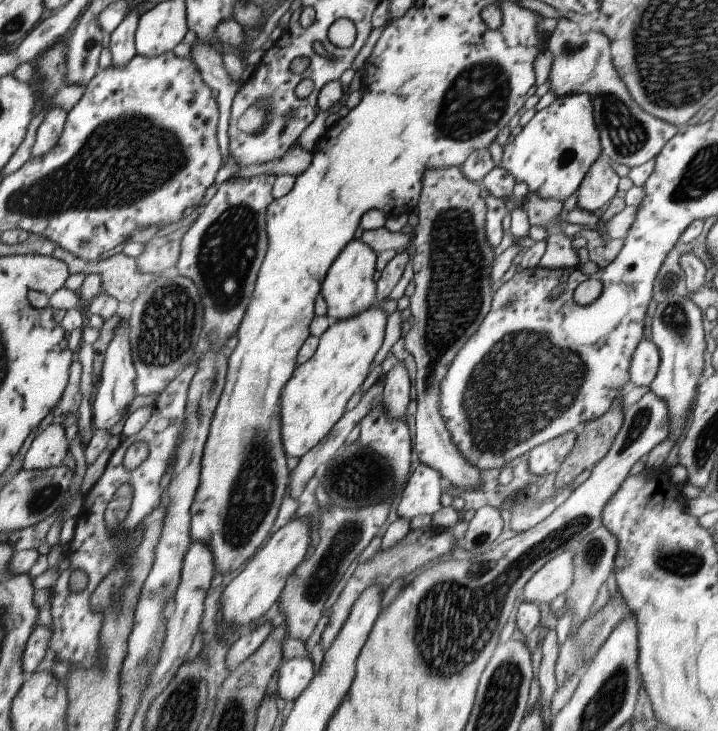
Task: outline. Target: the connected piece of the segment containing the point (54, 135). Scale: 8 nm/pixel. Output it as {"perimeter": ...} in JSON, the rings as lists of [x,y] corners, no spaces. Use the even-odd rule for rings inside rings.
{"perimeter":[[[51,108],[43,114],[43,120],[36,129],[34,144],[32,145],[31,157],[43,157],[57,144],[62,134],[66,112],[61,108]]]}

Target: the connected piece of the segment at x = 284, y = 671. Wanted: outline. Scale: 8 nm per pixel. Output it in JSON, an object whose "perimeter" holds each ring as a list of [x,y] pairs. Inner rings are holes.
{"perimeter":[[[309,656],[302,658],[285,658],[276,668],[276,694],[284,701],[294,701],[307,688],[316,673]]]}

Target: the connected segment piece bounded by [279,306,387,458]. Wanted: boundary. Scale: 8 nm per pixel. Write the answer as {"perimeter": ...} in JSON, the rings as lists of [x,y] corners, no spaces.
{"perimeter":[[[369,306],[361,314],[333,321],[319,336],[311,358],[296,365],[279,396],[279,426],[286,458],[301,458],[341,418],[345,403],[372,368],[373,356],[383,340],[386,318],[382,310]]]}

